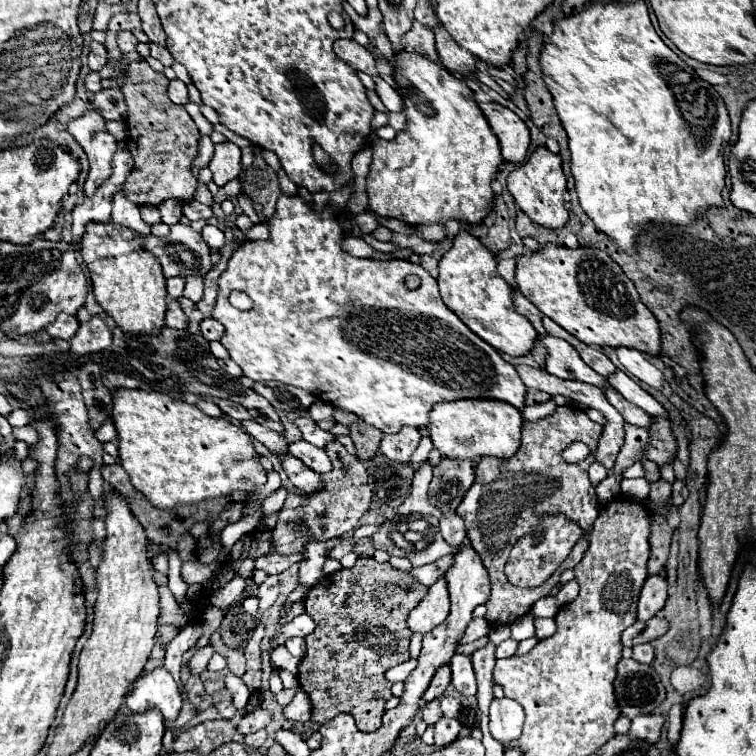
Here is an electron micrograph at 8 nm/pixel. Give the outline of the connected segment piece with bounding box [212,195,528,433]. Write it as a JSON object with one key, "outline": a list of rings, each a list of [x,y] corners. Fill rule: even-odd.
{"outline":[[[282,195],[278,199],[276,215],[270,219],[270,235],[272,235],[272,239],[268,239],[268,241],[246,241],[234,251],[234,255],[228,261],[228,269],[220,277],[218,301],[216,301],[214,311],[212,311],[212,315],[226,327],[226,333],[220,339],[220,343],[228,349],[232,361],[236,361],[242,367],[246,377],[250,377],[252,381],[280,381],[280,383],[286,383],[286,385],[302,387],[302,389],[310,391],[316,399],[320,399],[324,403],[330,403],[332,407],[340,407],[340,409],[356,413],[362,421],[378,427],[384,433],[398,433],[406,425],[410,425],[410,427],[426,427],[432,407],[436,403],[442,403],[442,401],[496,399],[496,401],[510,403],[518,411],[524,411],[524,407],[526,407],[526,391],[528,389],[522,383],[522,379],[518,377],[516,369],[510,363],[506,363],[502,359],[502,355],[494,347],[490,347],[486,341],[482,341],[478,335],[474,335],[466,325],[462,325],[462,321],[458,321],[458,317],[454,313],[450,313],[446,309],[446,305],[442,305],[436,279],[426,269],[422,269],[420,265],[414,265],[410,261],[398,261],[398,259],[374,261],[374,259],[358,259],[358,257],[352,257],[348,253],[344,253],[342,247],[340,247],[340,243],[344,239],[344,231],[342,231],[340,221],[336,219],[334,211],[324,209],[322,213],[316,213],[314,207],[304,203],[302,197],[286,197],[286,195]],[[406,275],[418,275],[420,285],[416,289],[408,289],[406,283],[404,283]],[[234,289],[244,291],[252,299],[252,309],[240,311],[240,309],[230,305],[228,295]]]}

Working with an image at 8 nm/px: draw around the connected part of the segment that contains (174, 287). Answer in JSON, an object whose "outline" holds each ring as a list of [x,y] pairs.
{"outline":[[[172,277],[172,279],[166,281],[166,285],[168,285],[168,297],[170,297],[170,299],[182,297],[182,291],[184,291],[184,281],[182,281],[182,277]]]}

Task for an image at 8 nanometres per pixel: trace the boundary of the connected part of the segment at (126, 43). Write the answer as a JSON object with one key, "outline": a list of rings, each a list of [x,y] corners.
{"outline":[[[122,31],[122,33],[118,33],[118,45],[120,45],[122,53],[128,53],[128,51],[136,49],[138,41],[136,41],[136,37],[130,31]]]}

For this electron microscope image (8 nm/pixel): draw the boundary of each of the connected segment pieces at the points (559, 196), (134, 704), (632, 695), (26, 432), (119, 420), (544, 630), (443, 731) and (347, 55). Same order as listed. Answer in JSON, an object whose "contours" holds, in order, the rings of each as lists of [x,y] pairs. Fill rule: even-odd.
{"contours":[[[[538,147],[532,157],[518,169],[508,175],[508,189],[520,209],[538,225],[546,229],[560,229],[568,221],[568,209],[564,201],[566,193],[566,177],[562,173],[560,155],[550,153],[546,147]]],[[[158,667],[134,683],[132,693],[126,697],[126,705],[134,713],[142,713],[154,705],[160,707],[166,721],[174,721],[182,707],[182,695],[172,675],[164,667]]],[[[622,659],[618,663],[614,687],[620,711],[630,719],[654,713],[666,699],[666,689],[658,673],[650,665],[638,663],[636,659]]],[[[26,425],[26,427],[20,427],[20,429],[12,429],[12,435],[14,435],[16,441],[24,441],[24,443],[38,441],[38,433],[34,433],[32,425]]],[[[116,389],[112,393],[112,421],[118,431],[120,463],[130,475],[132,485],[158,509],[174,509],[174,505],[204,501],[228,495],[230,491],[250,491],[266,481],[266,471],[258,461],[258,453],[248,433],[226,419],[214,419],[196,405],[172,399],[164,393],[142,389]]],[[[536,619],[536,637],[546,639],[556,633],[556,621],[554,619]]],[[[442,717],[436,725],[436,733],[434,733],[434,741],[438,747],[444,747],[444,745],[450,745],[452,741],[456,741],[462,725],[458,719],[448,719],[448,717]]],[[[338,39],[334,43],[334,51],[336,51],[336,55],[342,61],[346,61],[348,65],[352,65],[356,71],[364,71],[364,73],[368,73],[372,77],[378,75],[376,61],[374,61],[372,53],[366,47],[358,45],[356,41],[352,41],[352,39]]]]}

